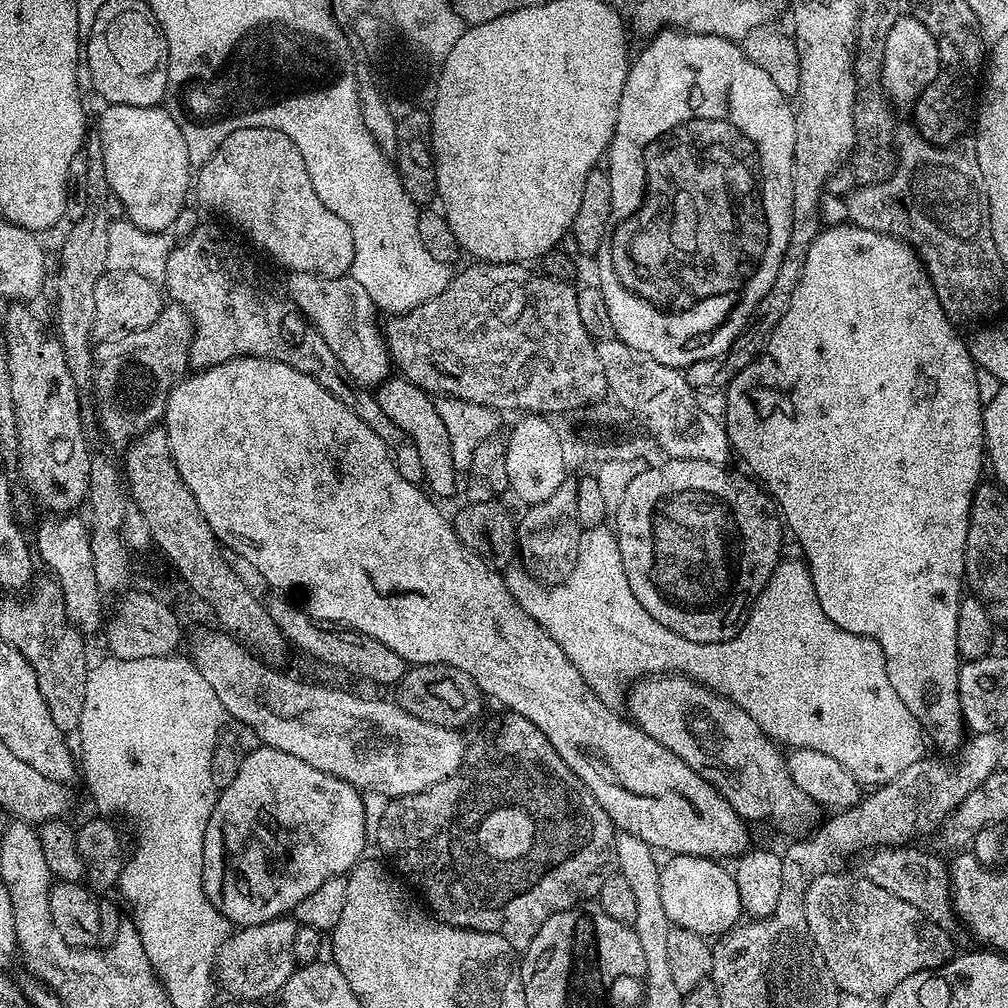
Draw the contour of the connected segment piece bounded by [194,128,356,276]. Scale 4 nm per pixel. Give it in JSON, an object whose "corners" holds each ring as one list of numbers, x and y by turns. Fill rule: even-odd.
{"corners":[[273,128,234,130,234,134,230,134,230,138,226,138,222,142,222,146,218,146,218,150,214,150,212,157,205,164,199,165,194,176,194,200,197,200,202,207,209,208,214,215,229,220,242,235,249,236,266,255,273,256,282,267,288,268,289,273,312,272,316,276,346,276,352,271,356,251,354,250,354,238,350,234,350,226,346,226,346,222,342,222,342,218,338,218,338,214,334,214,332,210,326,210,326,206,322,206,322,200,318,198,318,192,314,190,314,182,310,182,310,170,306,170,306,158,302,158,302,150,298,150,298,146,294,146,294,142,290,142,290,138,286,138,286,134,282,134,282,130]]}

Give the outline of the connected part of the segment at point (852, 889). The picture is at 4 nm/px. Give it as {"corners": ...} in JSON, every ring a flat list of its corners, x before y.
{"corners":[[829,871,813,878,809,888,804,891,804,908,810,934,841,993,858,994,862,998,883,998,891,994,898,982,910,978,910,974,937,968,952,959,952,940,941,925,910,906,910,902,894,898,890,890,874,886,874,882,865,876,847,876,840,871]]}

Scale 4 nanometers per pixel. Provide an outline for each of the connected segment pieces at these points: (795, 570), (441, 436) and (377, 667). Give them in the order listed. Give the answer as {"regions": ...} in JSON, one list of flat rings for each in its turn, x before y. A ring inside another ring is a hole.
{"regions":[[[611,527,587,529,581,535,580,548,576,553,578,562,563,584,547,588,523,567,513,567,506,579,510,594,514,594,526,614,537,620,550,634,550,638,562,646,566,658,570,658,578,674,582,674,594,694,598,694,605,704,615,705,615,700,625,695,629,685,645,676,683,674,717,692,719,696,736,701,736,705,746,710,746,714,750,714,750,718,754,718,754,722,758,722,773,741,781,745,788,744,789,749,809,748,830,754,830,758,854,774,861,785,890,783,906,766,926,756,925,733,914,714,906,710,906,702,902,702,902,698,894,694,894,686,890,686,882,646,878,646,876,640,850,634,834,626,834,622,822,614,812,575,808,573,808,565,803,559,781,559,770,574,762,594,758,594,753,603,748,621,740,627,734,638,717,644,703,644,690,642,666,630,666,626,646,614,642,602,634,598,630,582,626,582,622,550,618,550,616,533]],[[389,378,376,385,374,395,378,406,394,422,394,426,402,426,402,430,414,442,418,449,424,471,424,484,433,497,452,496,456,492,458,473,454,466,454,454,450,454,450,434,446,434,446,425,436,409,437,401,418,385,403,378]],[[272,594,272,597,267,597,266,607,285,641,291,647,293,644,294,647,301,648,306,655,313,656,314,659,321,660,332,668,345,668,350,675,373,680,376,684,395,686,404,676,406,661,394,654,390,646,382,646,382,642,361,632,355,632,353,628,318,621,309,612,305,612,299,603,293,602,284,594]]]}

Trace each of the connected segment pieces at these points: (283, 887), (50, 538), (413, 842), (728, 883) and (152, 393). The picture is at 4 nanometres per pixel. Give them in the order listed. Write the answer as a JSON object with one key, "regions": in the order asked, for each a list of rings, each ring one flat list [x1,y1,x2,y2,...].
{"regions":[[[256,746,243,757,238,766,237,774,229,785,221,787,216,797,216,805,210,814,210,822,206,822,206,834,204,835,204,849,202,850,202,878,204,879,204,892,210,903,227,918,229,925,249,928,255,924,269,924,272,920,287,917,322,882,326,882,335,876,344,876,356,867,361,859,360,851,364,848,364,800,361,789,353,784,347,784,345,780,334,778,322,770,314,770,310,762,302,762,302,758,294,758,294,754,286,754,286,750,278,750,267,746]],[[76,514,49,515,47,517,49,520,42,521,41,524,38,525,36,528,36,540,34,536,34,552,35,552,35,555,38,557,39,563,41,560,41,562,44,563,45,566,48,567,49,570,52,571,54,575,56,575,53,577,54,577,55,583,59,584,60,586,60,595,63,596,64,598,64,609,68,611,69,620,72,621,73,625,75,625,75,627,79,629,81,633,87,634,87,632,94,631,95,628,99,626,99,624,101,627,102,618,100,622,100,599,102,599,102,593,101,593,100,587,98,586,98,582,94,578,94,560,92,558,92,538,90,535,90,528,89,528,89,525,85,523,85,521,83,524,83,522,80,521,78,517,79,515,76,515]],[[504,710,499,714,501,716,494,717,485,726,484,733,473,744,471,741,467,745,464,764,454,775,416,794,406,794,387,801,388,805,385,806,384,813,376,824,376,844,390,859,396,860,395,871,413,889,416,887,424,895,423,903,436,919,455,928,469,928,475,932,498,934,506,938,514,950,523,950,530,946,534,934,538,934,546,918,567,908,575,908,578,904,591,901,591,896,592,899,599,897,602,886,614,872,614,825,606,814,606,810,598,806,598,802,587,792,579,778,569,773,566,762,562,762,554,746,550,746,546,734,542,734,542,730,534,726,534,722,519,716,516,712]],[[672,856,669,863,661,867,659,884,660,897,669,917,671,925,688,929,698,933,705,938,716,938,739,923,743,915,741,898,738,895,738,886,733,873,728,869,724,870,715,859,705,856]],[[165,303,164,308,154,318,150,326,142,330,125,332,111,340,102,340,94,348,94,371,92,373,91,391,96,391,94,411,98,428,112,444,127,445,142,433,155,429,163,421,164,407,172,387,189,371,188,351,192,341,192,318,181,304]]]}

